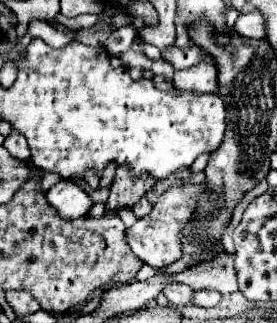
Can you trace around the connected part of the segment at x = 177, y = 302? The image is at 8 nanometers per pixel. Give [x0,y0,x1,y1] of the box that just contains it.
[161,282,193,306]

